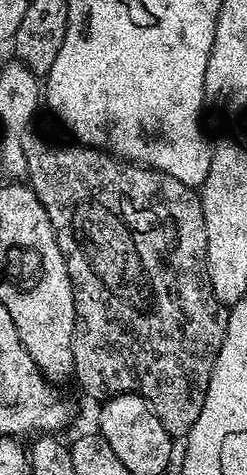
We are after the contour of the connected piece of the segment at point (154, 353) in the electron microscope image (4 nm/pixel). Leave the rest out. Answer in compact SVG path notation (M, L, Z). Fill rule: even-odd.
M36 129L25 131L19 140L28 166L26 182L34 189L38 201L42 201L46 217L50 217L50 225L54 225L58 249L62 249L68 261L68 272L76 302L76 332L72 342L74 383L97 401L112 399L115 395L141 395L152 406L152 412L158 417L158 421L162 421L169 435L187 437L190 429L194 429L194 421L198 421L198 413L202 413L206 389L210 385L210 373L228 332L229 313L229 308L221 305L214 297L214 289L208 280L206 221L200 208L199 194L193 188L182 185L178 177L170 177L170 173L155 171L153 167L142 167L139 163L129 163L127 159L119 158L98 147L86 147L75 141L67 142L59 143L56 139L47 139L46 136L39 135Z

